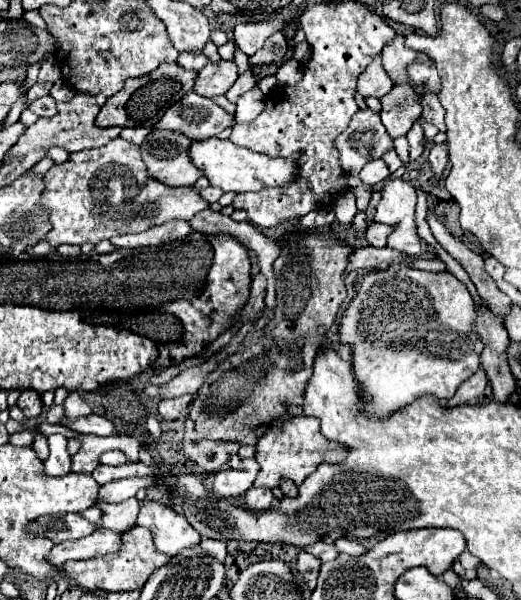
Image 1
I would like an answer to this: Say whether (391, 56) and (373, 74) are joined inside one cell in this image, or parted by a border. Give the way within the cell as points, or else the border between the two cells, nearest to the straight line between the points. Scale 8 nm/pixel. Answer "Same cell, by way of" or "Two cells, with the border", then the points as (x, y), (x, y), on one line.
Two cells, with the border (380, 55), (382, 65), (384, 66), (386, 73), (388, 73), (390, 79), (392, 79), (392, 81), (395, 84)

